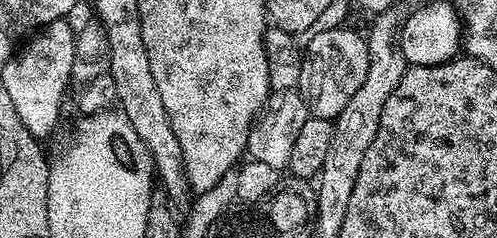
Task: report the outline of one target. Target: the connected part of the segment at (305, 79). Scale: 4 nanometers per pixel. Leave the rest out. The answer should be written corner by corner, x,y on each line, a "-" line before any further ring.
349,27
326,29
304,46
302,70
296,89
313,116
333,119
344,111
348,99
356,95
367,75
368,47
365,36

